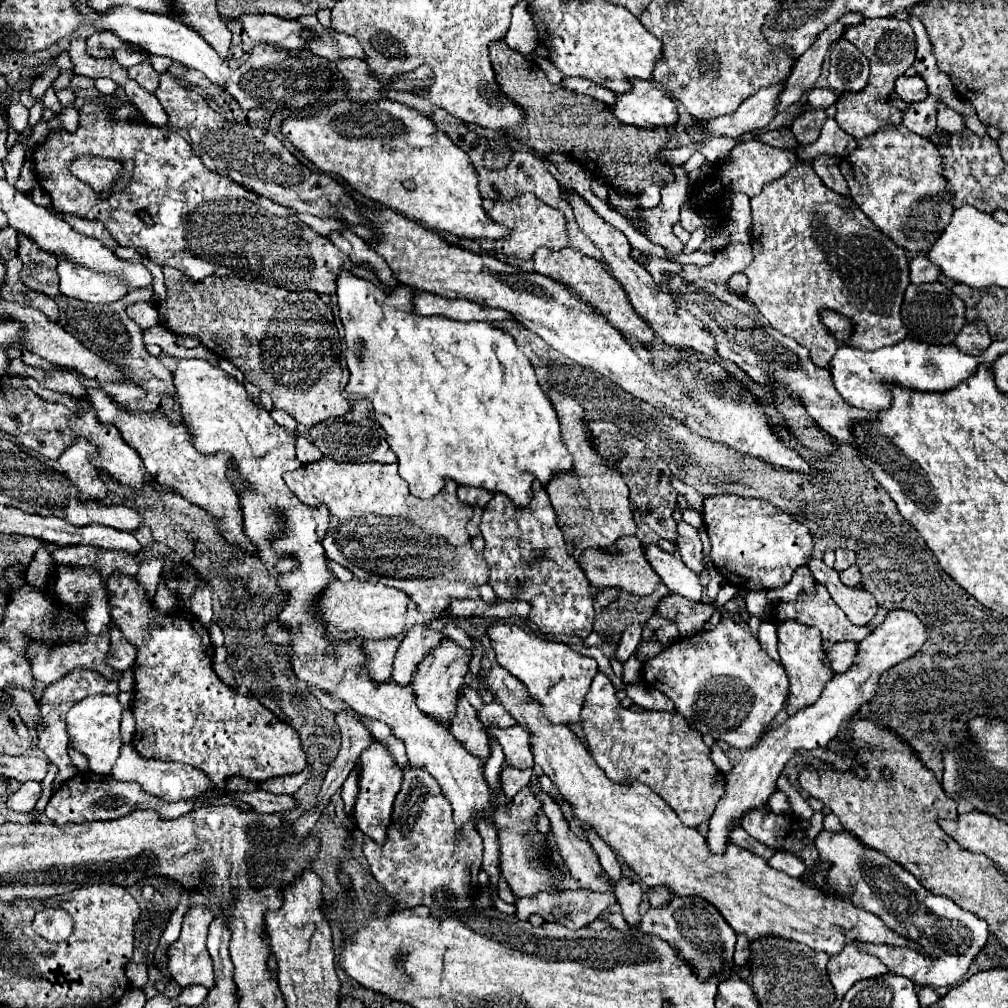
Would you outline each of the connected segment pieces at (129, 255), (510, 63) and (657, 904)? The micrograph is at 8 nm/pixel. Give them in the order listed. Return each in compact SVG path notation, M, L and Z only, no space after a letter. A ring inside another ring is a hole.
M116 246L116 248L114 248L114 254L116 254L118 258L122 258L122 260L138 262L138 264L142 264L144 260L148 260L148 256L142 256L142 254L138 254L136 250L132 250L132 248L124 248L124 246Z
M504 40L492 44L490 60L500 90L508 98L512 98L514 104L524 108L526 114L524 128L510 132L510 138L540 154L558 152L568 156L570 160L580 162L592 176L602 178L612 190L618 192L638 196L650 184L674 180L668 162L660 156L660 152L670 142L666 128L636 128L616 120L608 106L600 104L598 100L550 84L544 72L534 66L534 62L512 50Z
M652 888L652 890L648 892L650 908L662 908L662 906L666 906L670 900L672 900L670 888Z

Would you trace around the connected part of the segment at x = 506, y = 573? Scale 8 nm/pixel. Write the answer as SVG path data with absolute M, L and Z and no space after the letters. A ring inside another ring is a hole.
M534 484L534 498L528 508L512 506L504 494L494 494L488 502L480 530L486 542L484 560L488 562L488 584L500 600L526 600L530 604L528 618L546 634L566 634L586 638L592 632L594 608L590 582L584 570L566 552L566 542L556 524L554 508L542 484ZM516 580L524 580L524 588L516 592Z

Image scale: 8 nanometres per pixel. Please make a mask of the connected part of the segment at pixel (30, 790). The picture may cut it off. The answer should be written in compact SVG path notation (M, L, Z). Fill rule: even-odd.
M24 782L10 798L8 798L8 808L14 812L30 812L34 810L38 798L42 794L40 782Z

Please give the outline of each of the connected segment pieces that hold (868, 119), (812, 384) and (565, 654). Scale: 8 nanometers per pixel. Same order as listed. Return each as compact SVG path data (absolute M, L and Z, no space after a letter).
M892 16L874 18L874 20L866 18L858 28L848 28L844 38L852 42L870 60L870 80L868 86L860 92L844 92L839 95L834 120L844 132L852 134L854 138L870 136L872 132L878 132L888 124L900 126L902 112L891 106L888 101L890 92L894 90L894 80L902 76L906 68L910 68L916 60L916 36L912 26Z
M716 254L716 260L704 268L688 266L686 274L680 274L682 266L676 262L648 256L646 270L652 274L660 288L674 296L674 302L678 306L686 308L688 312L696 314L696 318L706 322L706 328L716 336L718 350L732 350L732 362L748 372L752 380L776 380L784 384L788 392L798 394L810 416L832 438L854 442L852 424L860 424L860 420L876 420L876 414L852 408L842 400L832 384L830 372L826 368L814 366L806 348L802 348L796 340L776 332L748 298L740 298L728 292L728 266L720 254Z
M508 622L490 626L486 630L486 636L492 642L498 664L506 668L514 678L518 678L526 686L528 694L540 702L540 706L544 708L544 718L548 718L552 724L580 722L584 696L598 672L598 664L594 658L582 656L562 642L550 642L532 636L524 628Z

